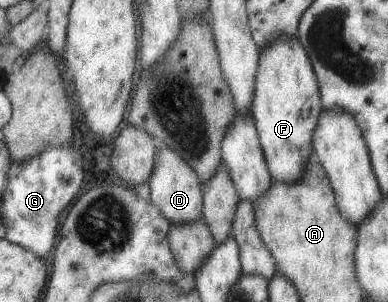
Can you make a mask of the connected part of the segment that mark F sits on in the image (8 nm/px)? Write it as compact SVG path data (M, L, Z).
M279 37L267 48L259 49L259 60L255 79L254 97L250 116L253 119L257 138L264 161L273 182L284 185L298 183L303 176L307 163L313 157L312 132L316 128L316 120L323 110L318 83L306 52L294 37Z

